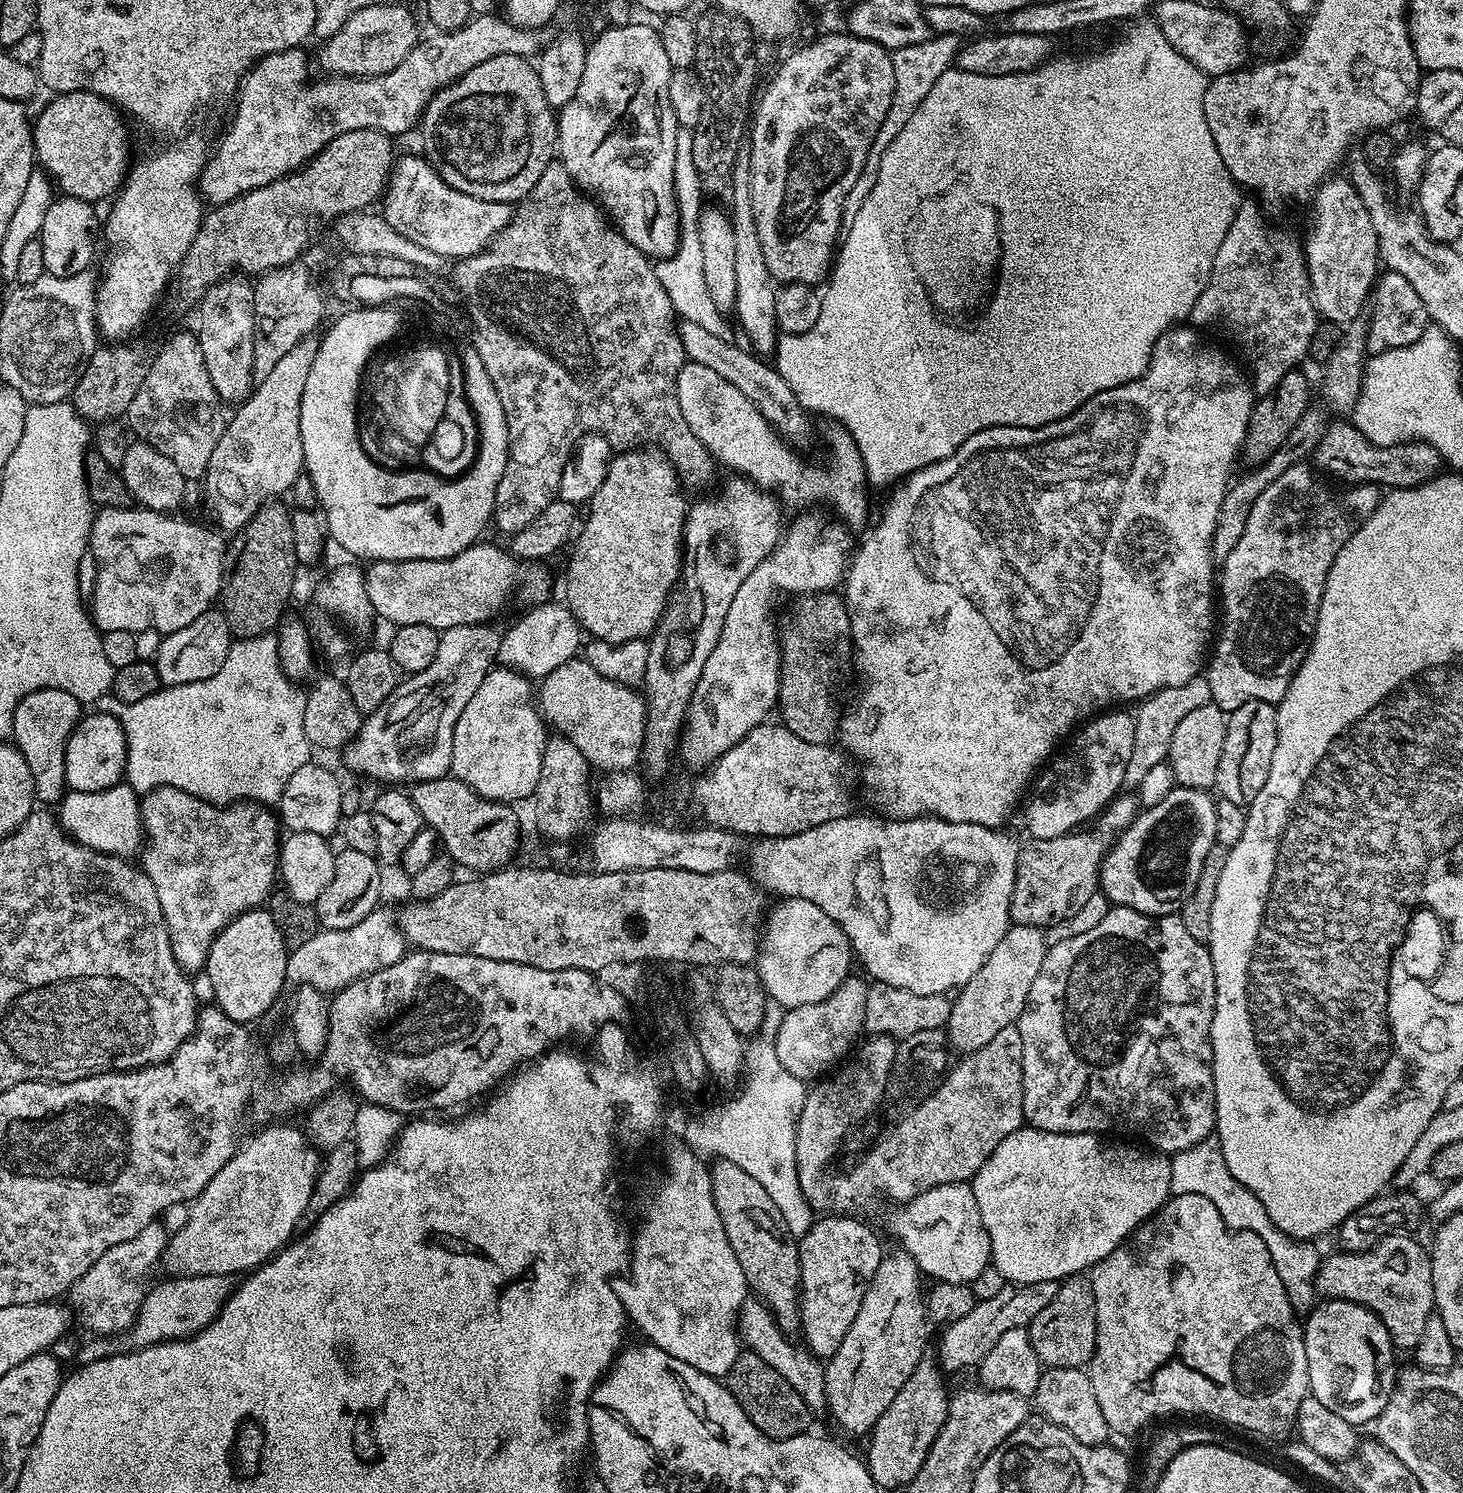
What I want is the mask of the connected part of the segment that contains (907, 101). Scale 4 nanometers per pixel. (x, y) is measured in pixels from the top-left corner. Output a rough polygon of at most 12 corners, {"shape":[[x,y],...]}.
{"shape":[[959,34],[893,49],[894,97],[845,217],[862,210],[882,154],[930,87],[955,63]]}

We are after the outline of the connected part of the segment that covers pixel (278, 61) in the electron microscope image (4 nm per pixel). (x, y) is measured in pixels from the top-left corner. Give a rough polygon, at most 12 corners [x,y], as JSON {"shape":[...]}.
{"shape":[[482,12],[384,75],[307,84],[301,47],[256,61],[201,169],[220,207],[339,134],[398,136],[441,89],[552,39]]}

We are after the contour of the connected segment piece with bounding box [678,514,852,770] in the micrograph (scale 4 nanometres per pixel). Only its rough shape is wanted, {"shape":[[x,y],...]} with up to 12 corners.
{"shape":[[802,514],[738,586],[678,756],[707,769],[780,698],[772,611],[841,587],[845,525]]}

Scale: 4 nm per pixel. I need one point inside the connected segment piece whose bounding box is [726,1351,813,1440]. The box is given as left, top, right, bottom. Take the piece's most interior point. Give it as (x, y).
(769, 1401)

